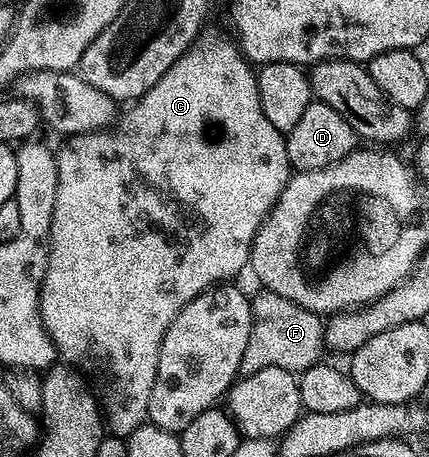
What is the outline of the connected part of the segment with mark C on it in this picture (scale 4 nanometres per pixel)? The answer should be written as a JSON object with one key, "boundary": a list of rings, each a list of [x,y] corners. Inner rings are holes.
{"boundary":[[[229,35],[226,36],[206,36],[194,41],[190,45],[189,50],[180,57],[180,59],[172,65],[164,74],[164,78],[160,78],[160,82],[156,82],[156,86],[152,86],[152,90],[148,90],[143,96],[133,101],[129,105],[130,108],[126,113],[121,113],[120,119],[116,126],[109,130],[86,132],[78,135],[71,135],[66,145],[62,149],[57,149],[56,159],[56,206],[52,206],[52,226],[50,227],[50,253],[46,259],[46,273],[42,279],[42,289],[40,290],[40,298],[38,305],[40,306],[40,318],[46,333],[52,338],[54,349],[58,351],[59,357],[67,365],[73,366],[77,371],[81,372],[83,377],[88,381],[95,397],[97,407],[100,409],[104,428],[111,436],[125,438],[131,436],[140,425],[147,423],[148,420],[148,402],[152,398],[152,386],[156,382],[156,370],[158,369],[158,348],[162,345],[164,334],[168,330],[168,326],[172,326],[172,322],[176,318],[176,314],[180,314],[180,310],[188,302],[192,302],[192,298],[196,298],[206,288],[212,288],[215,284],[230,282],[235,279],[241,268],[245,269],[250,263],[250,244],[256,238],[256,234],[260,230],[260,226],[266,221],[266,216],[272,210],[272,206],[280,198],[280,194],[284,190],[284,186],[290,181],[292,169],[288,162],[288,150],[286,149],[286,138],[283,132],[276,130],[276,126],[272,126],[272,122],[268,122],[268,117],[262,112],[260,106],[260,90],[258,89],[258,73],[255,65],[251,64],[242,54],[242,49]]]}

